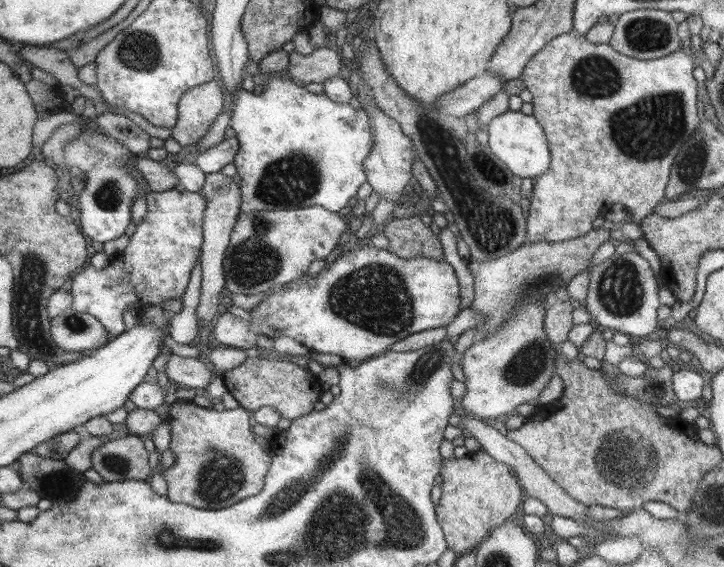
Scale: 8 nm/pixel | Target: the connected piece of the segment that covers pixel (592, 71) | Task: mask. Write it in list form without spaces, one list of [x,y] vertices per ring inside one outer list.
[[[573,28],[565,34],[560,34],[549,41],[534,57],[526,64],[522,70],[519,80],[531,93],[532,115],[542,125],[545,131],[550,149],[550,164],[547,172],[539,177],[532,178],[532,196],[529,211],[526,214],[526,240],[531,242],[563,242],[577,237],[585,236],[591,230],[591,222],[601,216],[601,212],[606,213],[612,205],[621,205],[632,214],[632,221],[638,224],[643,217],[654,212],[654,207],[663,202],[665,198],[665,188],[669,180],[670,168],[674,157],[686,140],[695,132],[700,123],[695,114],[695,80],[691,78],[693,72],[693,56],[684,49],[677,50],[662,58],[654,60],[635,60],[615,52],[608,43],[591,44],[585,40],[584,35],[575,32]]]

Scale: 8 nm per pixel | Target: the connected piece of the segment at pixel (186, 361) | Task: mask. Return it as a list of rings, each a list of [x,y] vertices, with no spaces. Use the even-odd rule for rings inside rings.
[[[173,354],[167,358],[163,372],[169,382],[174,383],[178,388],[195,389],[197,392],[203,390],[215,376],[214,372],[209,371],[201,359]]]

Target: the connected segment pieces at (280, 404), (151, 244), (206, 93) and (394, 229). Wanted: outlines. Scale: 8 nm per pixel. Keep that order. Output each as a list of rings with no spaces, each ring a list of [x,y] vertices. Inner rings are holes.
[[[247,357],[237,368],[221,374],[226,391],[239,403],[239,407],[253,412],[262,407],[273,408],[279,417],[293,421],[310,414],[313,404],[319,401],[322,389],[318,377],[295,364],[283,361],[269,362]]]
[[[171,190],[145,195],[147,213],[135,227],[116,260],[96,269],[91,265],[76,273],[69,284],[73,314],[88,314],[115,337],[123,333],[121,314],[133,308],[137,316],[149,306],[161,307],[163,300],[181,299],[202,248],[202,217],[205,202],[199,193]]]
[[[217,78],[183,93],[178,100],[178,118],[170,128],[170,137],[182,147],[205,136],[214,118],[223,110],[223,93]]]
[[[410,216],[402,219],[388,219],[385,222],[382,233],[388,240],[387,249],[391,249],[393,254],[398,255],[399,258],[415,258],[417,256],[424,256],[425,258],[433,258],[438,260],[443,259],[443,250],[436,234],[431,233],[428,227],[416,216]]]

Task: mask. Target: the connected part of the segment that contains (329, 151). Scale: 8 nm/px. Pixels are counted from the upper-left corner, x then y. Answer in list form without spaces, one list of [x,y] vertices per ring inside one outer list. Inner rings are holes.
[[[282,73],[269,76],[271,80],[259,94],[245,91],[238,84],[235,100],[231,103],[229,126],[235,131],[235,138],[238,140],[238,151],[232,160],[240,180],[238,187],[241,204],[238,214],[295,210],[315,205],[337,213],[349,202],[351,196],[356,196],[357,188],[365,182],[363,162],[373,149],[374,142],[369,115],[362,108],[355,111],[348,104],[337,103],[327,98],[323,92],[311,94],[293,79],[283,77]]]

